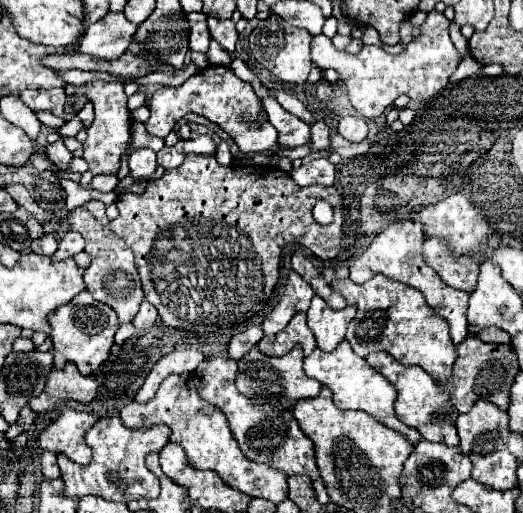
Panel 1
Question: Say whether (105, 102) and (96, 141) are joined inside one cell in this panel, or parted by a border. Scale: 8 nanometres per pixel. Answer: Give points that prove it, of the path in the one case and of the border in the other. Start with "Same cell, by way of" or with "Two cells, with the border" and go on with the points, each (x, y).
Same cell, by way of (99, 121)

